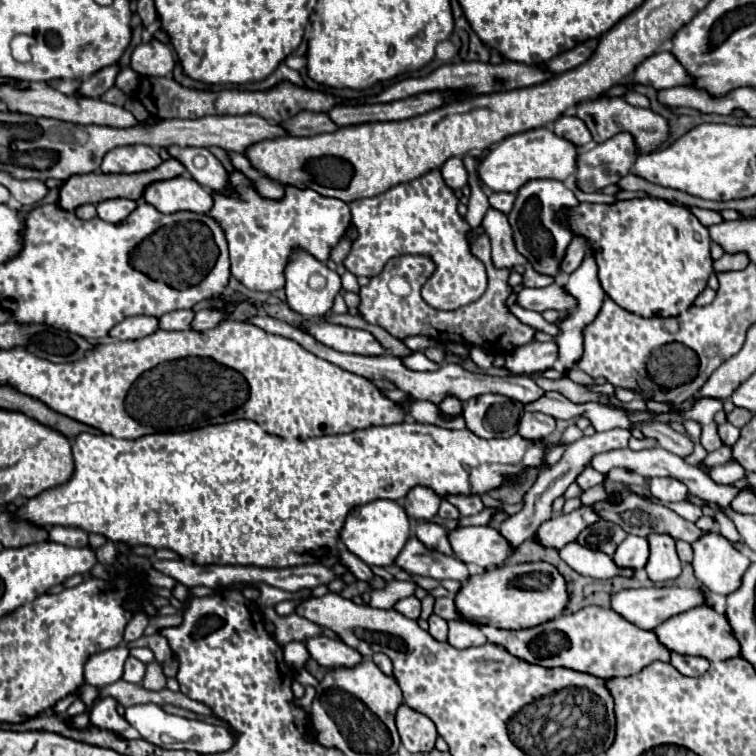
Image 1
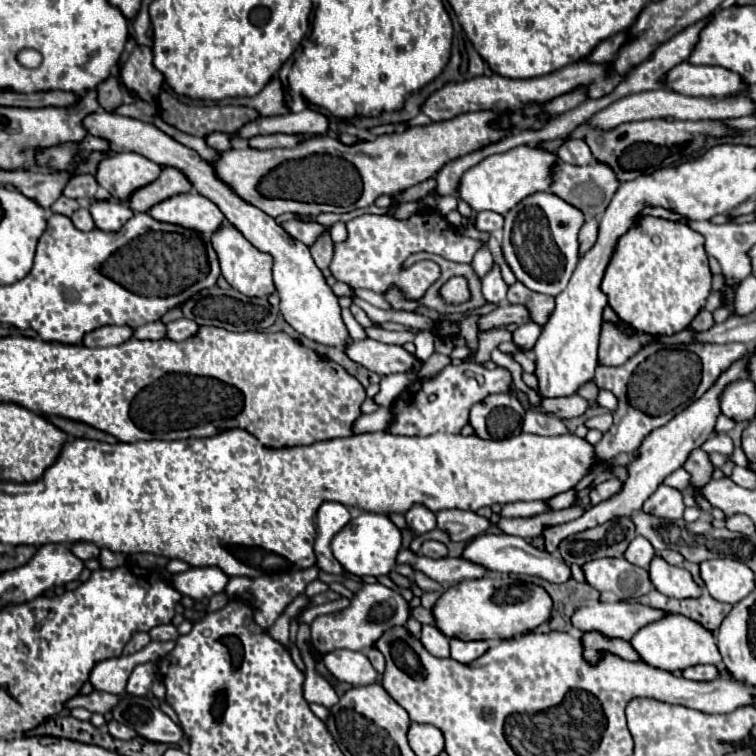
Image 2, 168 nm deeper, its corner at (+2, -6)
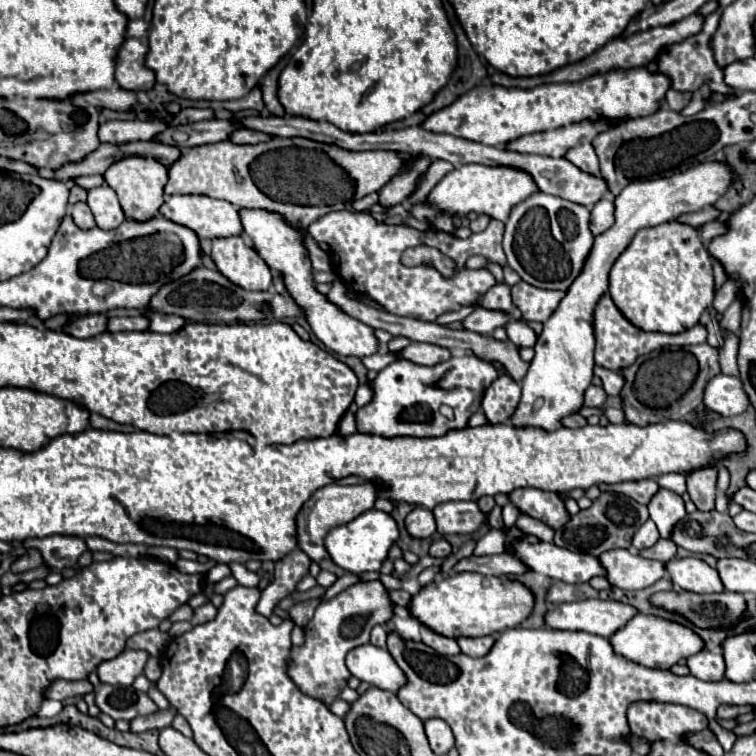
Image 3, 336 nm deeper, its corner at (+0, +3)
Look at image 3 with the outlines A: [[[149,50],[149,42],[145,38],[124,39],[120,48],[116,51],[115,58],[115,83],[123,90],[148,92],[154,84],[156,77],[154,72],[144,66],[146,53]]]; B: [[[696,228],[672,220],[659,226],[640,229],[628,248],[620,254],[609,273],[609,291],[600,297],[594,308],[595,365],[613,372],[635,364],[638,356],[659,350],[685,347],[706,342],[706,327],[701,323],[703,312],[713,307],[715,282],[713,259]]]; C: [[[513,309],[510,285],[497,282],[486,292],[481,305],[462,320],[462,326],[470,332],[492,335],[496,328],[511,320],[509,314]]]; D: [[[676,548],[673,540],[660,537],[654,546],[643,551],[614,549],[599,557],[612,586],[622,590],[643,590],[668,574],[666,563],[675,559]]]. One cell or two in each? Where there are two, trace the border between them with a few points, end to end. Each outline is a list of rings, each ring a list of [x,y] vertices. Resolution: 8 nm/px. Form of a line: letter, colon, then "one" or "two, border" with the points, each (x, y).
A: one
B: two, border (609, 291), (615, 307), (629, 321), (646, 331), (680, 333), (698, 323)
C: two, border (480, 305), (487, 309), (503, 311), (508, 314)
D: two, border (635, 552), (644, 557), (658, 559), (665, 563)

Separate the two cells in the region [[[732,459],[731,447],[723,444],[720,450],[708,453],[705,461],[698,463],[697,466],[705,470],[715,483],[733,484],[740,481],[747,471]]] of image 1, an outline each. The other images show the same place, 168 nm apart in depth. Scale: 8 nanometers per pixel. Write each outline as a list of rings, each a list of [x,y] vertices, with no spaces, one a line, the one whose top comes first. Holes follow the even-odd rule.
[[[723,444],[722,447],[720,447],[720,450],[708,453],[704,464],[706,464],[706,466],[713,466],[717,464],[726,463],[727,461],[730,461],[732,459],[733,457],[731,447],[728,447],[727,445]]]
[[[730,460],[726,463],[713,466],[706,466],[704,462],[700,462],[697,464],[697,466],[700,469],[705,470],[705,472],[710,475],[710,478],[712,478],[712,481],[721,484],[736,483],[736,481],[740,481],[740,479],[747,474],[747,471],[744,470],[744,467],[742,467],[742,465],[737,463],[735,460]]]

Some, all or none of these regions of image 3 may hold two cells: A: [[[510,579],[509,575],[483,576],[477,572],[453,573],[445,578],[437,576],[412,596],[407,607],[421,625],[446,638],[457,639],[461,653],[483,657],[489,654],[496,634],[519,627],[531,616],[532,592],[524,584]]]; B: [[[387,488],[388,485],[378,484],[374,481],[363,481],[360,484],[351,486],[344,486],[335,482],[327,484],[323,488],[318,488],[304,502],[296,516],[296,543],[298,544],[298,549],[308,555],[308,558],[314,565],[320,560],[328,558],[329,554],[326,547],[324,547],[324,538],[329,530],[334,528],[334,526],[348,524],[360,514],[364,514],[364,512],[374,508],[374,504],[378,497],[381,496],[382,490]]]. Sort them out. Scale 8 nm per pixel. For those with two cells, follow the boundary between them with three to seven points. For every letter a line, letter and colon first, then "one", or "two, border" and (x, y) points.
A: two, border (494, 636), (488, 634), (456, 638)
B: one

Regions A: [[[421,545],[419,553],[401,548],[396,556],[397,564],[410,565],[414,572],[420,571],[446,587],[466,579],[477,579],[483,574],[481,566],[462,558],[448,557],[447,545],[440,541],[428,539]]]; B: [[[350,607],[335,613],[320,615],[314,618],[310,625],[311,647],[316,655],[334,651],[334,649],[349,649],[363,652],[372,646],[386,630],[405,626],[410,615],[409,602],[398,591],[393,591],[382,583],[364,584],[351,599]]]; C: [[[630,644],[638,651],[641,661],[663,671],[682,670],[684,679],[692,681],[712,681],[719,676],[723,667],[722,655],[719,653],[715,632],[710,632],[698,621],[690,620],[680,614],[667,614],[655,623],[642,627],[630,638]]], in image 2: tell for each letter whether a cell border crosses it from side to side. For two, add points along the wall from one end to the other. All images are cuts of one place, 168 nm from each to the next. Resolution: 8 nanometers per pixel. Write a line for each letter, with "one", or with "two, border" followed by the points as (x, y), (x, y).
A: two, border (418, 553), (432, 558), (447, 556)
B: one
C: two, border (720, 667), (716, 664), (700, 663), (686, 666), (682, 670)

